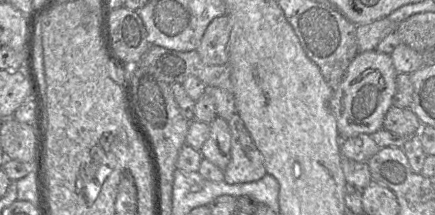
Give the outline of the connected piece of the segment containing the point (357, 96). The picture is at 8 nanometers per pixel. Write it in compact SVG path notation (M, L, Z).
M376 50L358 52L330 99L330 109L336 118L340 144L341 140L359 134L373 134L382 128L384 117L393 105L396 74L390 55Z

